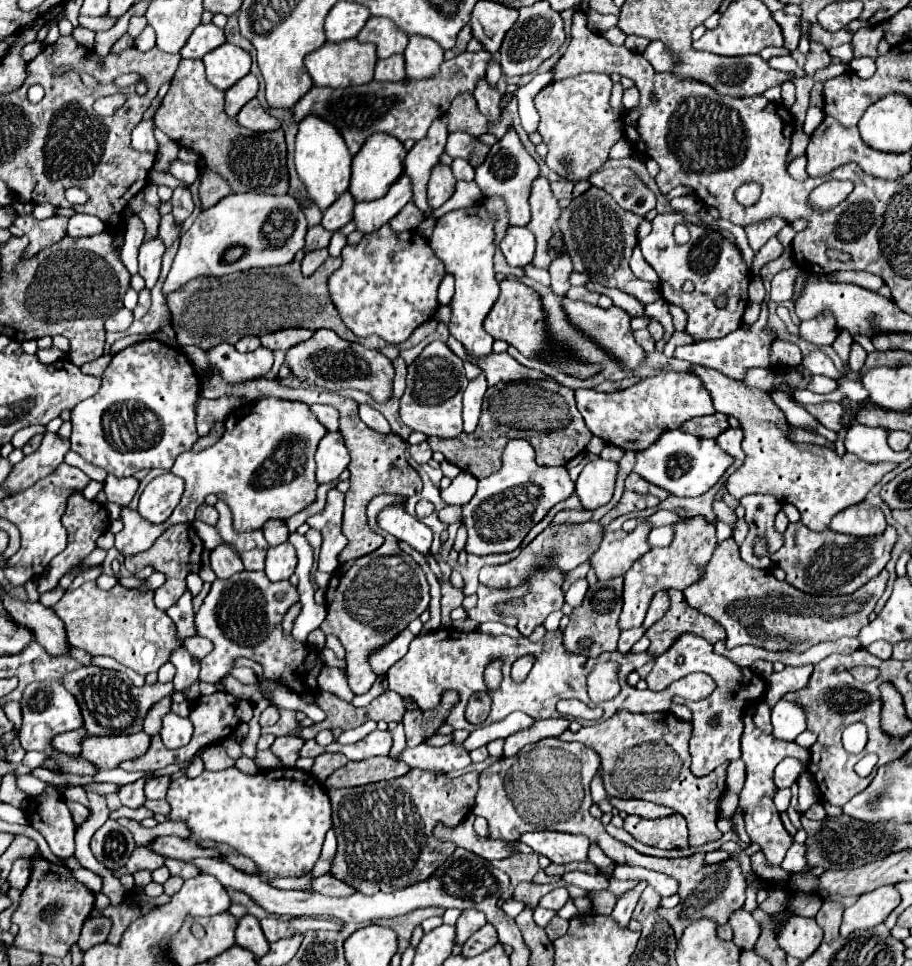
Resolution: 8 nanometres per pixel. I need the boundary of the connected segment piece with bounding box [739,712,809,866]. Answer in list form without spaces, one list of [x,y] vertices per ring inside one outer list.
[[[745,712],[743,722],[745,722],[745,732],[743,732],[743,738],[741,738],[741,760],[747,766],[747,782],[745,782],[745,788],[739,794],[739,808],[743,810],[745,830],[747,830],[749,838],[751,838],[751,842],[761,846],[769,866],[779,866],[783,862],[783,858],[785,858],[785,852],[793,844],[793,836],[785,830],[785,826],[783,826],[783,822],[779,818],[779,812],[777,812],[777,808],[773,804],[773,796],[777,792],[777,786],[773,782],[773,770],[787,756],[793,756],[797,760],[807,760],[809,750],[797,746],[795,742],[777,740],[771,734],[763,734],[761,730],[755,728],[753,718],[751,718],[749,712]]]

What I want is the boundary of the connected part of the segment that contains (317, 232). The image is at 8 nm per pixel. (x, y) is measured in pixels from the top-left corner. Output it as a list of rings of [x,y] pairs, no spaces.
[[[313,226],[313,228],[309,228],[309,232],[307,232],[307,242],[305,242],[305,252],[311,252],[311,250],[319,250],[319,248],[327,248],[329,246],[329,240],[331,240],[331,236],[333,236],[333,232],[329,232],[329,230],[325,230],[323,226]]]

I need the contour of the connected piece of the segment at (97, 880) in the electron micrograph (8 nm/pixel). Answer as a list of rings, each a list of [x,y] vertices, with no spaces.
[[[75,856],[69,858],[67,865],[70,869],[73,870],[73,875],[75,876],[75,878],[77,878],[79,882],[87,886],[92,892],[98,893],[101,891],[101,877],[92,872],[91,870],[83,868],[83,866],[81,866],[80,862],[77,860],[77,858],[75,858]]]

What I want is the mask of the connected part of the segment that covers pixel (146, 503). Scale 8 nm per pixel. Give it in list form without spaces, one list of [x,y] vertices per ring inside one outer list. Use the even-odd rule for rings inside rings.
[[[171,472],[155,478],[147,484],[139,498],[137,512],[151,524],[161,524],[179,504],[183,494],[183,480]]]

